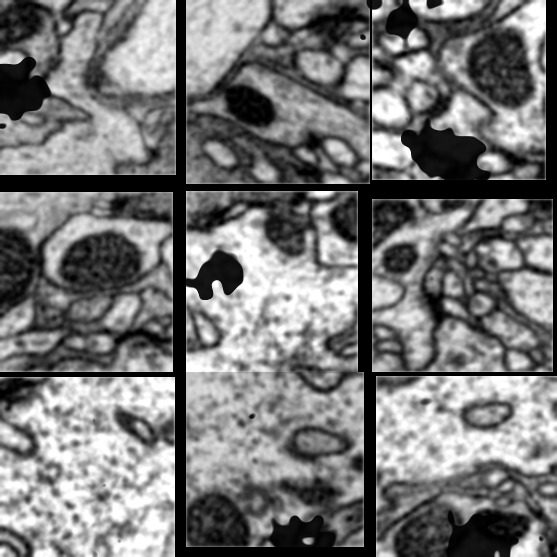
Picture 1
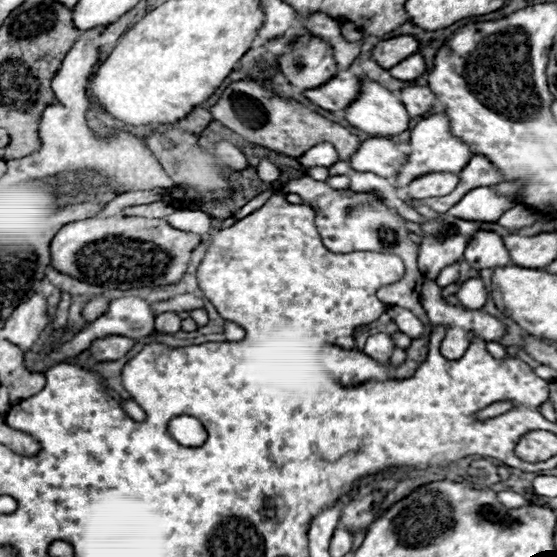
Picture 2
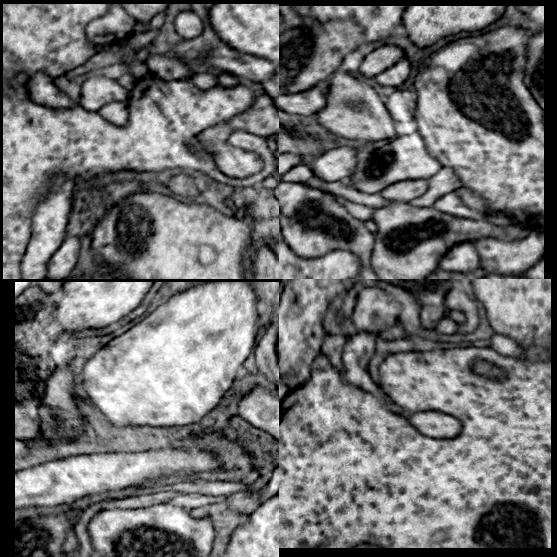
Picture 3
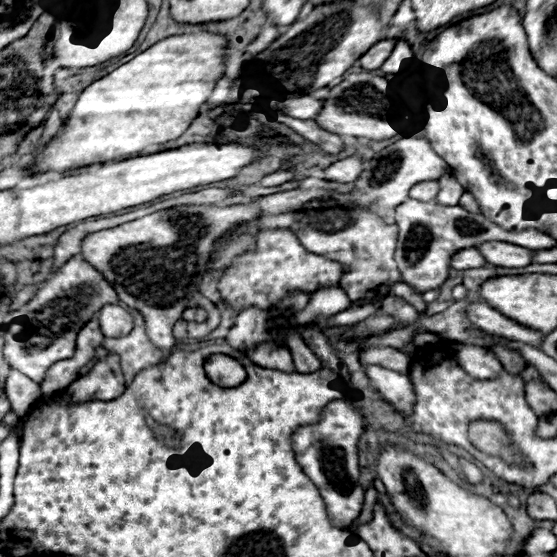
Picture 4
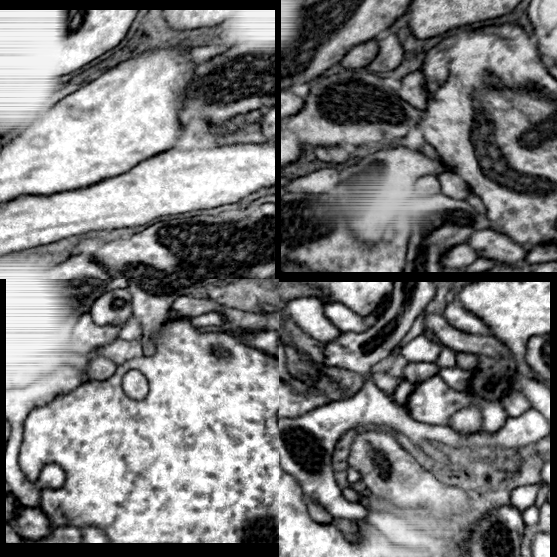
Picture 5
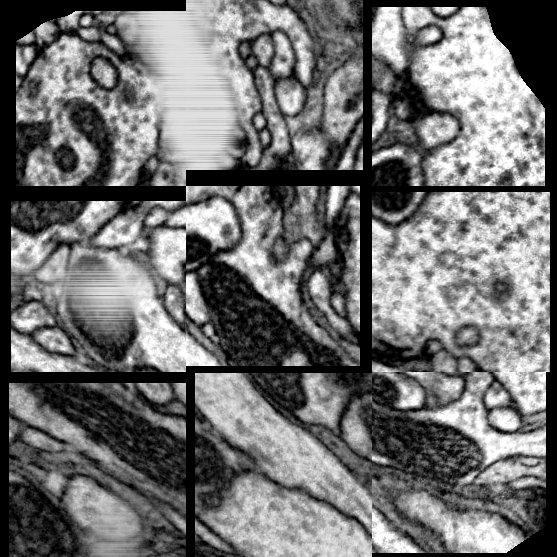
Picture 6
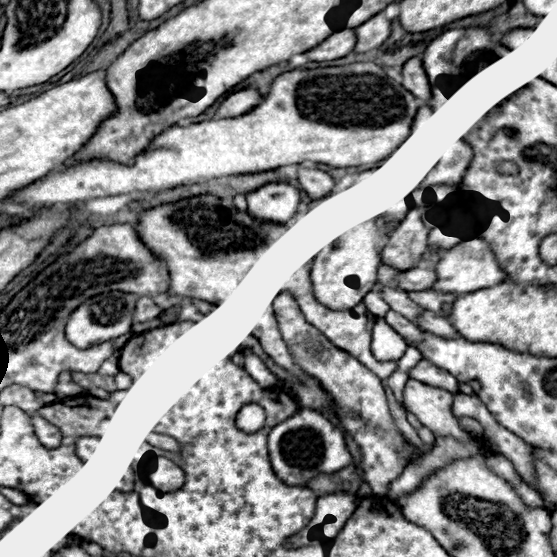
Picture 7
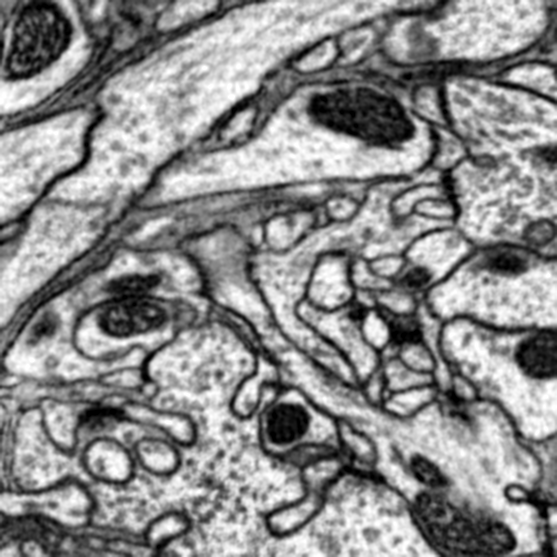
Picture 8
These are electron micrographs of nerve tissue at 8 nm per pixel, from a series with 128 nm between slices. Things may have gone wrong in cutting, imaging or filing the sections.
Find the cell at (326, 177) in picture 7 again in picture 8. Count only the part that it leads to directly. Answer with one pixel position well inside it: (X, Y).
(341, 208)

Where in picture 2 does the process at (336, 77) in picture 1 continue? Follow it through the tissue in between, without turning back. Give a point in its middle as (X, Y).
(309, 63)

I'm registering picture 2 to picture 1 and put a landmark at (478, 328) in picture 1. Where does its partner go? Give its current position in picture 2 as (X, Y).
(469, 320)

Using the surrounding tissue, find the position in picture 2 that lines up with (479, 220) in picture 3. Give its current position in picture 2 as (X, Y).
(494, 221)

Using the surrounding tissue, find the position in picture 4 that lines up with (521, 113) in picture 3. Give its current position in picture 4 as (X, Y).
(529, 92)

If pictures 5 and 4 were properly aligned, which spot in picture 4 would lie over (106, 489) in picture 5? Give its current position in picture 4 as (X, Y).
(106, 508)

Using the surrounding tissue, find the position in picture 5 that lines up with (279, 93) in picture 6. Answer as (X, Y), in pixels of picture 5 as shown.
(411, 383)

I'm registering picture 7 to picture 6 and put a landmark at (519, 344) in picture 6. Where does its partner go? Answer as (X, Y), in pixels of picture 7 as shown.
(84, 433)

